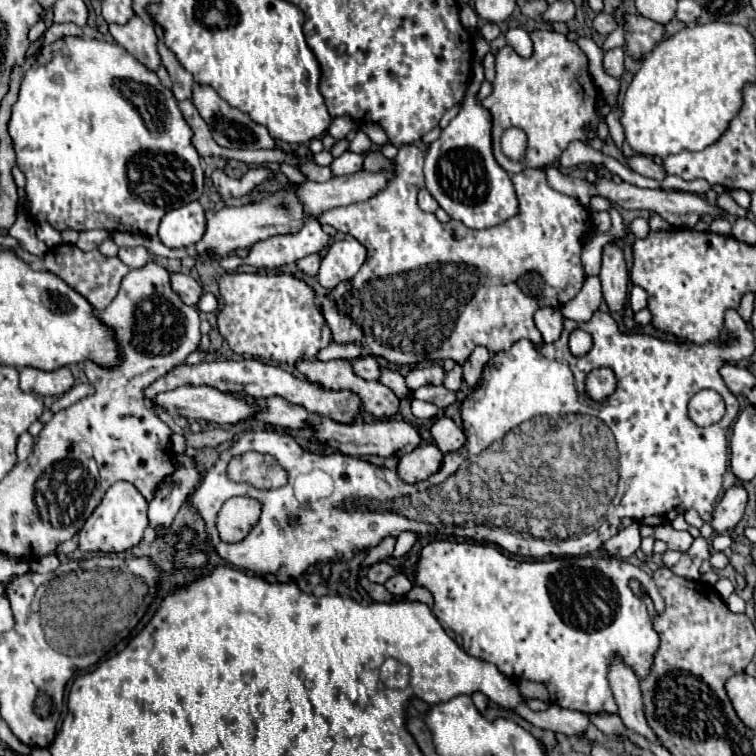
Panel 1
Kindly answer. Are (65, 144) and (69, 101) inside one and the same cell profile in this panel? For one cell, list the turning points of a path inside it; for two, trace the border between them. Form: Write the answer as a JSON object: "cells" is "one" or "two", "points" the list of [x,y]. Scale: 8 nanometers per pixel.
{"cells":"one","points":[[62,143]]}

